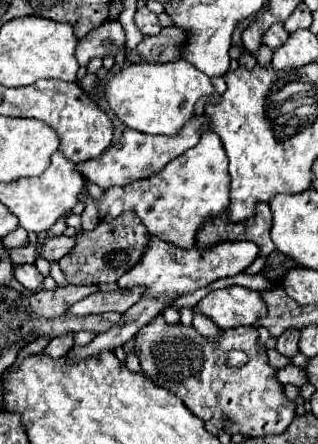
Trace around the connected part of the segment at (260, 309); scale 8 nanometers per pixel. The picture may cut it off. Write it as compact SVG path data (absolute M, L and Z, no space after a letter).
M231 285L225 289L209 291L197 305L195 311L213 319L221 331L239 325L253 325L265 315L265 303L257 291Z

